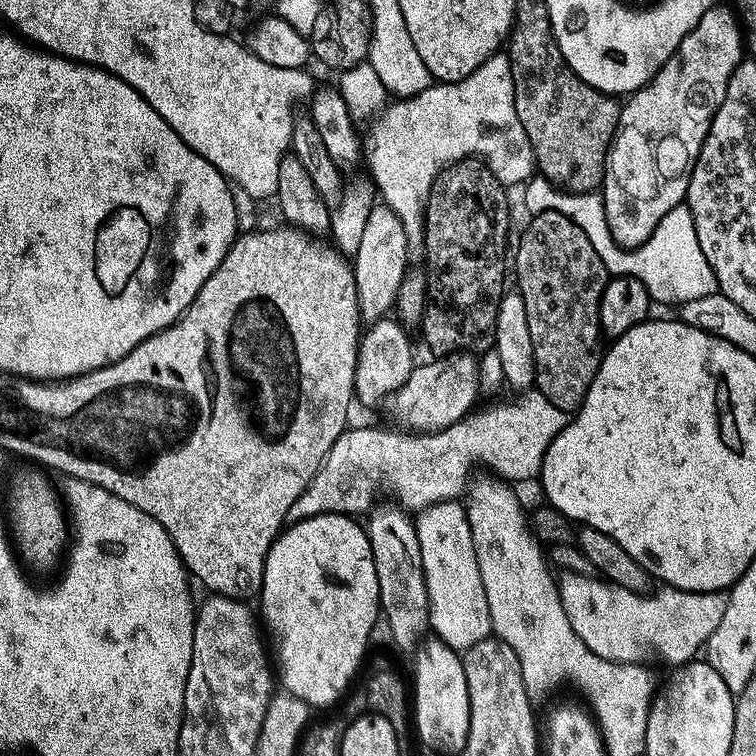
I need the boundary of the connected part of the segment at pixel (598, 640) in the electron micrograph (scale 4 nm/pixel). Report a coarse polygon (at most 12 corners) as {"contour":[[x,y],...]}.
{"contour":[[564,572],[574,634],[620,664],[683,666],[726,614],[724,592],[651,594]]}

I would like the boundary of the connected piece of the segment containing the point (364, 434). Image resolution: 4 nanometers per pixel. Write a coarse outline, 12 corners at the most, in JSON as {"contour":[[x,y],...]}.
{"contour":[[538,391],[431,433],[352,426],[291,508],[461,497],[537,479],[568,418]]}

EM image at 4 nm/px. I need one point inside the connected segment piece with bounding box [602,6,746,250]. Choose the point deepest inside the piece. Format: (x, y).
(662, 126)

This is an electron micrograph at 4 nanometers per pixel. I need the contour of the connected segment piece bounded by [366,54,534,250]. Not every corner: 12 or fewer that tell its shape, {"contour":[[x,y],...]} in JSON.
{"contour":[[507,55],[433,82],[371,121],[378,196],[424,242],[449,166],[534,175]]}

